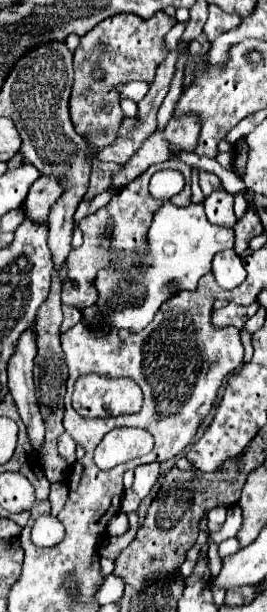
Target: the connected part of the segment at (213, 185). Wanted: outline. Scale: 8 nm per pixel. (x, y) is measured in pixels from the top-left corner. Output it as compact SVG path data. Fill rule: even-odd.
M198 170L198 178L200 178L200 188L204 192L204 196L208 196L212 190L220 188L220 178L212 172L204 172L204 170Z

